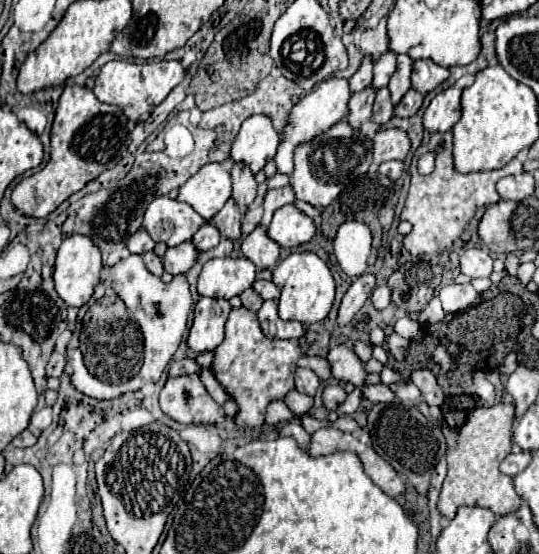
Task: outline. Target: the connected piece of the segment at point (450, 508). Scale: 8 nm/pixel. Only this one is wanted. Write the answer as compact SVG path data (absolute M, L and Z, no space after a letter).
M495 404L489 408L475 408L467 422L459 428L457 446L447 450L447 476L437 500L437 508L445 518L453 518L459 506L483 506L497 516L511 514L521 506L521 498L513 488L513 478L499 472L499 464L511 452L511 424L513 404Z

